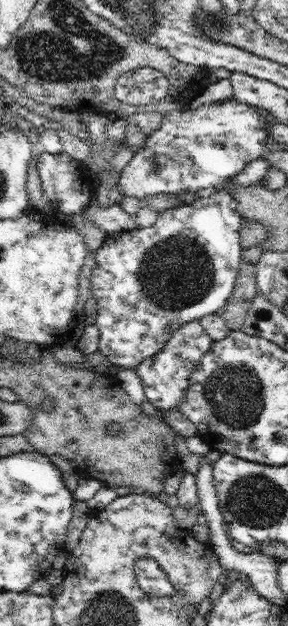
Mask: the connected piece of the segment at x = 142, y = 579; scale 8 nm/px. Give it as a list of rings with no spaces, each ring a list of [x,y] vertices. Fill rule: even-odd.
[[[142,557],[134,565],[134,574],[139,587],[151,597],[171,597],[176,589],[170,582],[166,571],[151,557]]]

